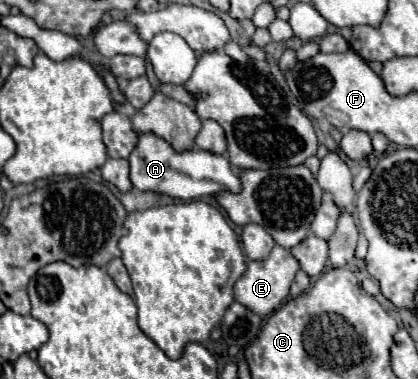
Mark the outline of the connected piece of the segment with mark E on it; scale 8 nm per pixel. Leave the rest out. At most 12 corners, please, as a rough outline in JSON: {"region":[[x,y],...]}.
{"region":[[282,246],[248,262],[234,300],[260,316],[286,300],[298,260]]}

